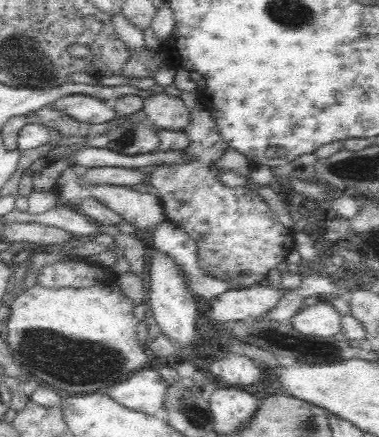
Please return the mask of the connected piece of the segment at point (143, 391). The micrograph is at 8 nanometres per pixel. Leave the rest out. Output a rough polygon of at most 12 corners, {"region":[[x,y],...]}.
{"region":[[141,369],[109,389],[109,398],[137,413],[163,409],[167,383]]}

